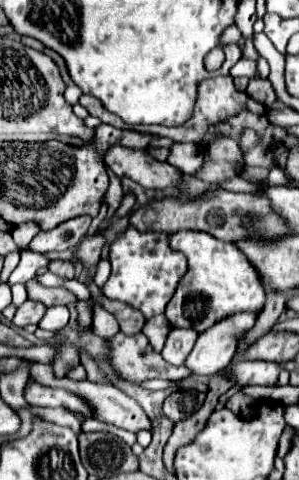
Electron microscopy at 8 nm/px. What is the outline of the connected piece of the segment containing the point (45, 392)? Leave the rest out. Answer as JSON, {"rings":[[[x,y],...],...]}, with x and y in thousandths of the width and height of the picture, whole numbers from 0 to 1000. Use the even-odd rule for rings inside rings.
{"rings":[[[107,798],[87,806],[80,823],[87,823],[87,835],[120,848],[221,848],[281,869],[301,869],[301,873],[314,869],[314,852],[301,852],[301,844],[274,835],[274,827],[214,810],[181,810],[181,806],[154,806],[134,798]]]}

